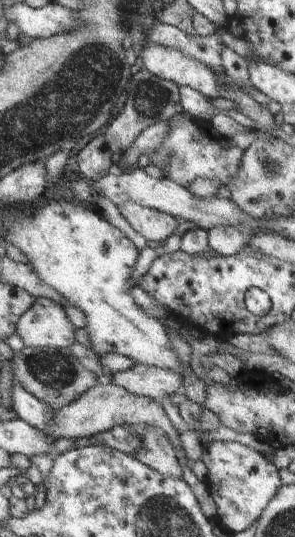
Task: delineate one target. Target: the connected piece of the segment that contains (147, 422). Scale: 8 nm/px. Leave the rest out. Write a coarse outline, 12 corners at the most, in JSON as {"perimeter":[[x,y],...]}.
{"perimeter":[[99,384],[55,412],[47,437],[91,438],[117,425],[157,426],[205,517],[206,484],[190,470],[161,402]]}

